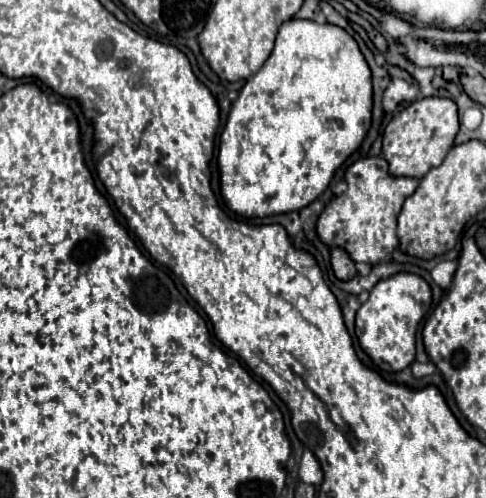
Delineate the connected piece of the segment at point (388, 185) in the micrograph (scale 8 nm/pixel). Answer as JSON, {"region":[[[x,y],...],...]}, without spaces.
{"region":[[[365,157],[359,159],[357,163],[353,163],[347,171],[345,171],[345,181],[347,181],[347,191],[341,193],[339,197],[331,199],[323,213],[317,219],[317,235],[319,241],[327,247],[343,247],[351,259],[355,263],[367,263],[367,265],[375,265],[379,263],[383,257],[387,257],[389,253],[393,253],[393,249],[397,247],[397,215],[403,207],[403,201],[417,189],[419,181],[411,179],[411,177],[391,177],[387,173],[387,161],[383,157]]]}

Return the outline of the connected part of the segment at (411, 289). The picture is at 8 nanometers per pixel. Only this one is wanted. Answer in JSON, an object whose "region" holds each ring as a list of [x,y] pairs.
{"region":[[[397,273],[379,281],[369,299],[359,307],[355,321],[355,335],[361,349],[385,373],[399,373],[415,361],[415,335],[421,319],[431,307],[431,289],[419,275]]]}

